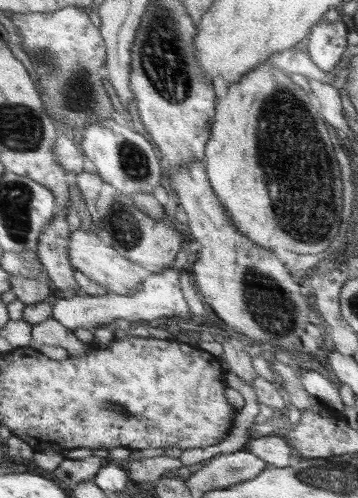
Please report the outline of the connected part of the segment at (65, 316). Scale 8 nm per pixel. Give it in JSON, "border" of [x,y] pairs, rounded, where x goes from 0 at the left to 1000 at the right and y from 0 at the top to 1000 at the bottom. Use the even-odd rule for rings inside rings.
{"border":[[[508,534],[478,536],[453,546],[425,548],[391,576],[363,592],[330,594],[310,588],[279,596],[218,592],[196,598],[145,602],[145,641],[173,649],[184,661],[207,667],[237,661],[263,669],[285,653],[321,653],[321,643],[346,641],[366,649],[377,643],[427,645],[453,637],[478,637],[525,647],[536,643],[528,610],[520,608],[514,580],[503,572]]]}

